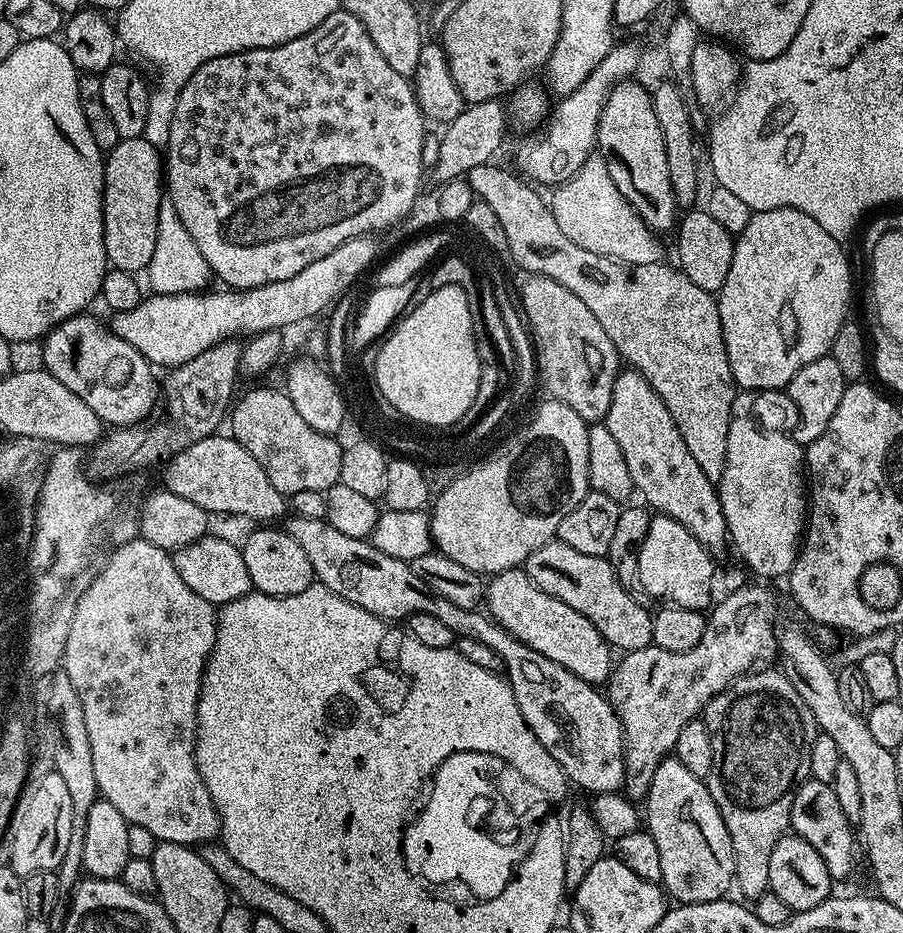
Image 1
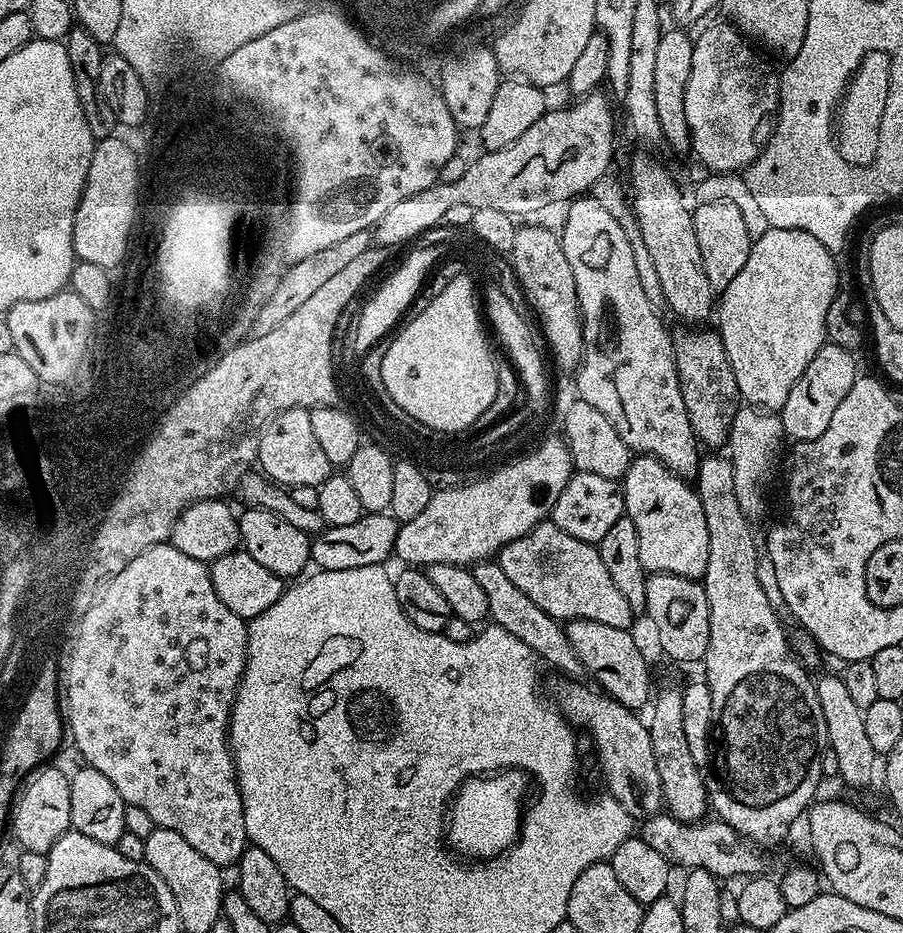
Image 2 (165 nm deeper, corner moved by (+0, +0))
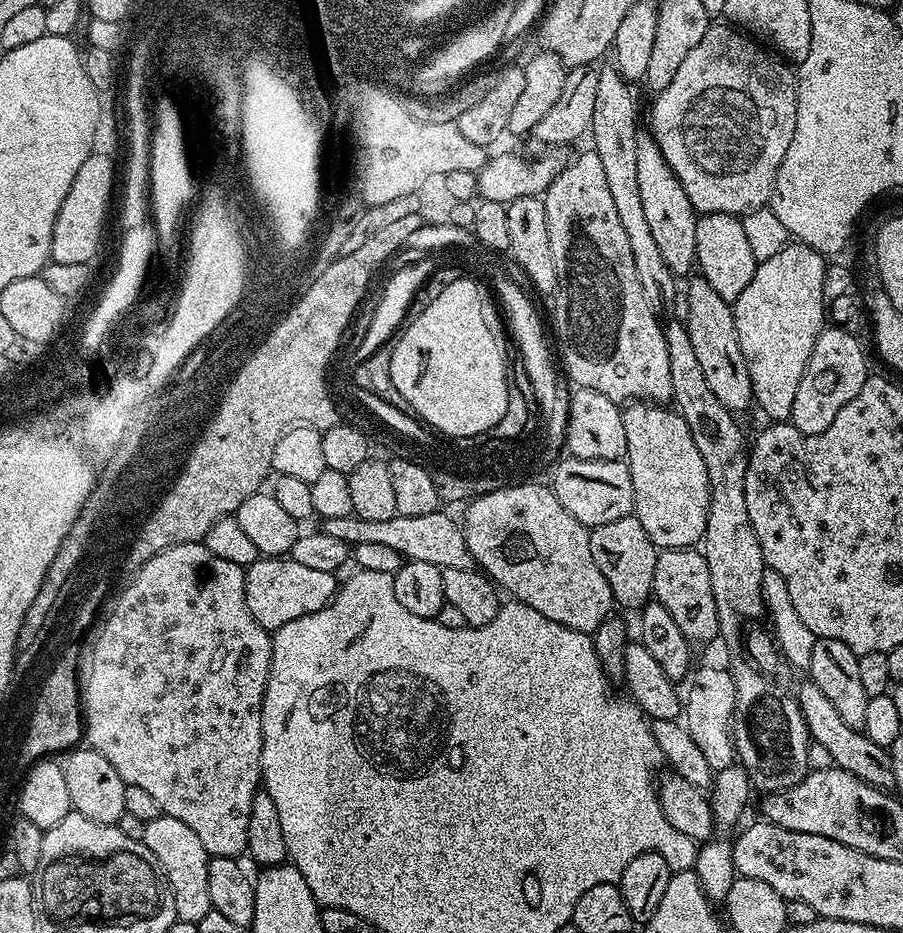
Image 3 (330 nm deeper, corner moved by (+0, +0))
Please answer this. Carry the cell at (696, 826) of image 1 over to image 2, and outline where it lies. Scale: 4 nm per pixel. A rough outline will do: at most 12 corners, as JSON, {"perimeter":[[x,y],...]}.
{"perimeter":[[657,687],[646,723],[664,808],[699,822],[710,808],[682,722],[681,689]]}

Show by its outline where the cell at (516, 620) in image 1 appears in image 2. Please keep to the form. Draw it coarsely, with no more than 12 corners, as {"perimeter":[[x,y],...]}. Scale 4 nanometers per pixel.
{"perimeter":[[569,620],[587,675],[633,710],[654,692],[627,628]]}

